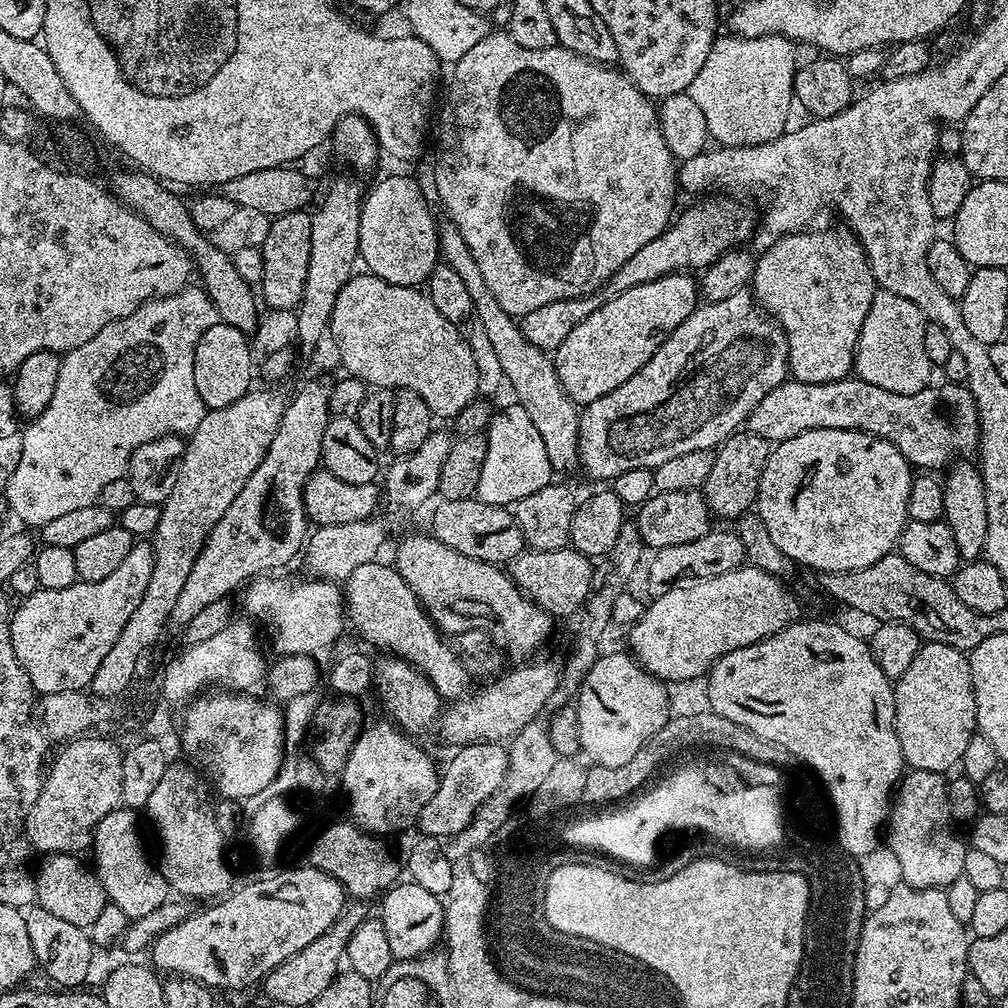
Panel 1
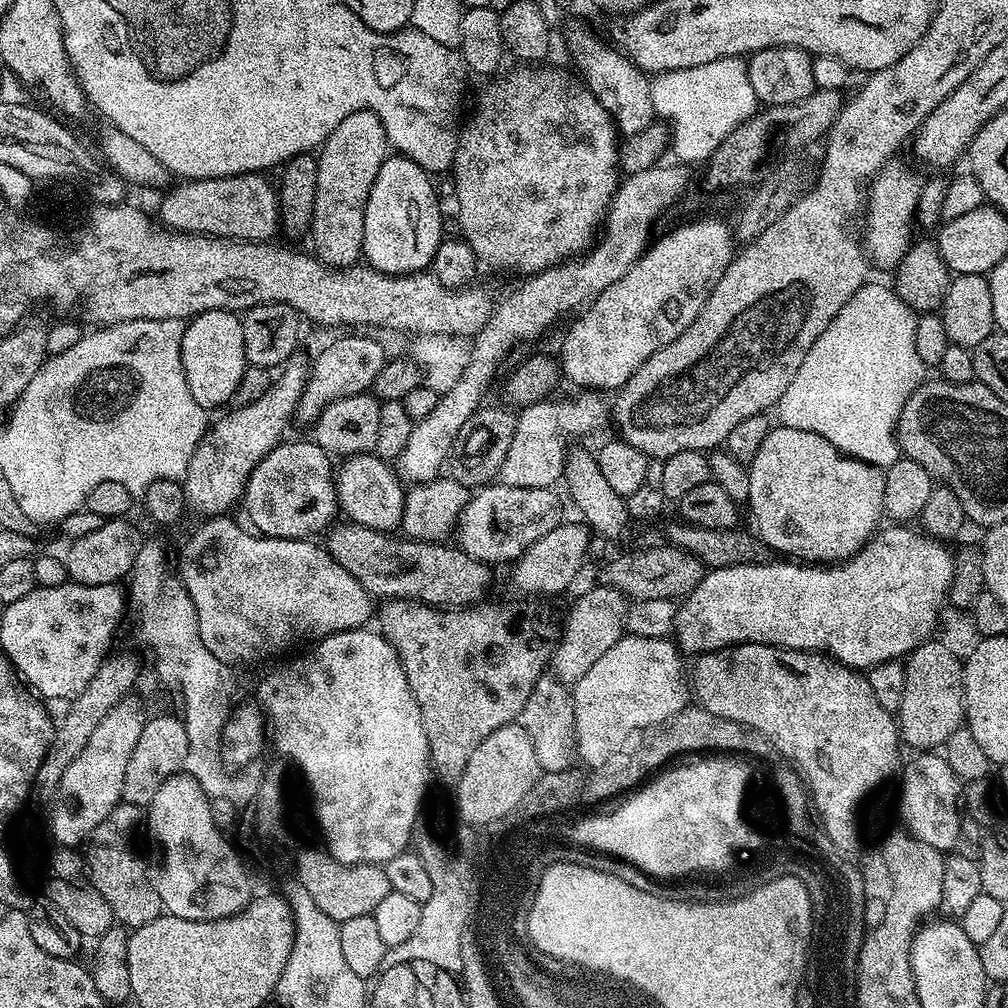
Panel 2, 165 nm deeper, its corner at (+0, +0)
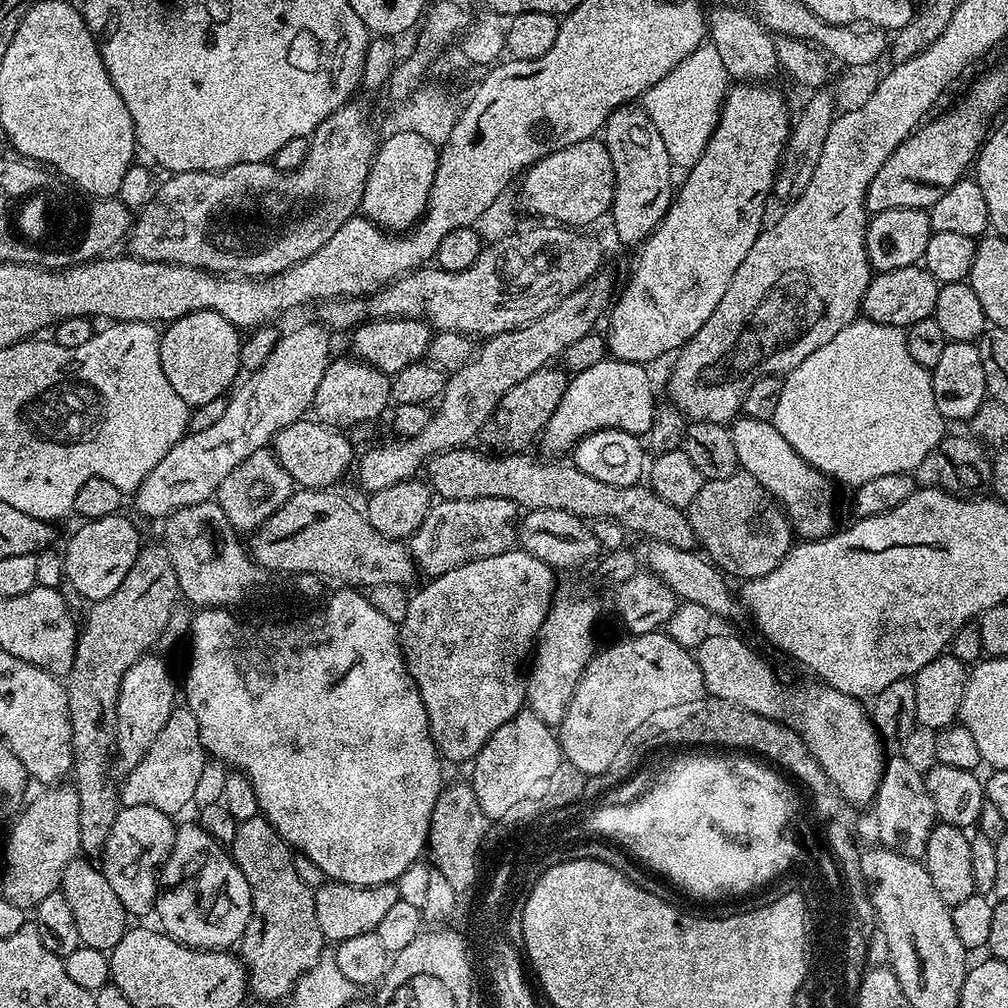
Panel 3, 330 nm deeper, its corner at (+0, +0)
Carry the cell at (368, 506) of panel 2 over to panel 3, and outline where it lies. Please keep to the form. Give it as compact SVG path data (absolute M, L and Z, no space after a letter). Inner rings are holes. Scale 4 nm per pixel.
M305 418L282 429L282 431L272 439L270 448L271 451L276 453L278 462L284 467L286 474L290 474L293 485L299 486L300 488L322 488L328 490L336 486L336 483L338 483L347 472L349 475L350 469L354 464L352 444L344 436L347 435L345 435L343 431L328 428L324 424L317 424L315 419Z

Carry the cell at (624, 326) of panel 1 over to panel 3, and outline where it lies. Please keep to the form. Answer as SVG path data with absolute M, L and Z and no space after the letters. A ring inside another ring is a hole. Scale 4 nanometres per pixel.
M740 82L729 87L728 94L724 98L724 104L720 108L720 117L716 123L716 128L712 131L708 144L704 147L704 155L700 157L694 167L687 169L685 176L688 177L685 178L684 185L681 188L679 185L673 202L668 207L667 214L664 215L664 220L639 249L639 252L641 251L640 261L637 262L636 269L633 270L632 277L629 278L628 285L624 288L624 293L622 293L622 288L611 305L610 315L607 317L607 320L609 320L608 332L606 331L606 348L615 359L648 366L651 365L651 360L656 360L659 356L666 355L667 352L673 351L672 353L675 353L683 348L688 341L694 338L694 334L698 334L698 330L702 330L706 318L710 318L710 314L714 314L718 302L722 302L722 294L726 294L726 286L730 286L730 278L734 278L734 270L738 270L738 266L742 266L742 258L746 258L746 254L750 254L750 246L754 246L754 242L760 237L760 233L766 224L764 207L768 204L768 195L771 197L776 187L776 171L780 168L780 162L784 158L784 147L788 142L790 133L788 104L784 101L784 96L778 89L768 87L772 86L764 82Z

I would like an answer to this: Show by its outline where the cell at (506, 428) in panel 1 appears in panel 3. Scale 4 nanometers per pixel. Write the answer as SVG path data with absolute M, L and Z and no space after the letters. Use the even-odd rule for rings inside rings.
M605 358L594 362L590 370L575 373L562 394L562 402L550 414L542 433L542 444L548 452L571 453L582 437L603 428L620 428L623 432L647 434L658 411L656 396L652 393L649 369L642 364Z

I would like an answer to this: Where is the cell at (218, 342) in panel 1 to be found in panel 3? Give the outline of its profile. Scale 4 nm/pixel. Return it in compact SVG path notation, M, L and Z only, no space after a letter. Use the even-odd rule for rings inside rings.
M191 312L165 328L168 329L163 329L160 338L162 374L166 374L166 382L174 386L174 394L178 394L182 402L198 408L225 395L237 383L236 375L242 372L242 336L226 317L217 312Z

